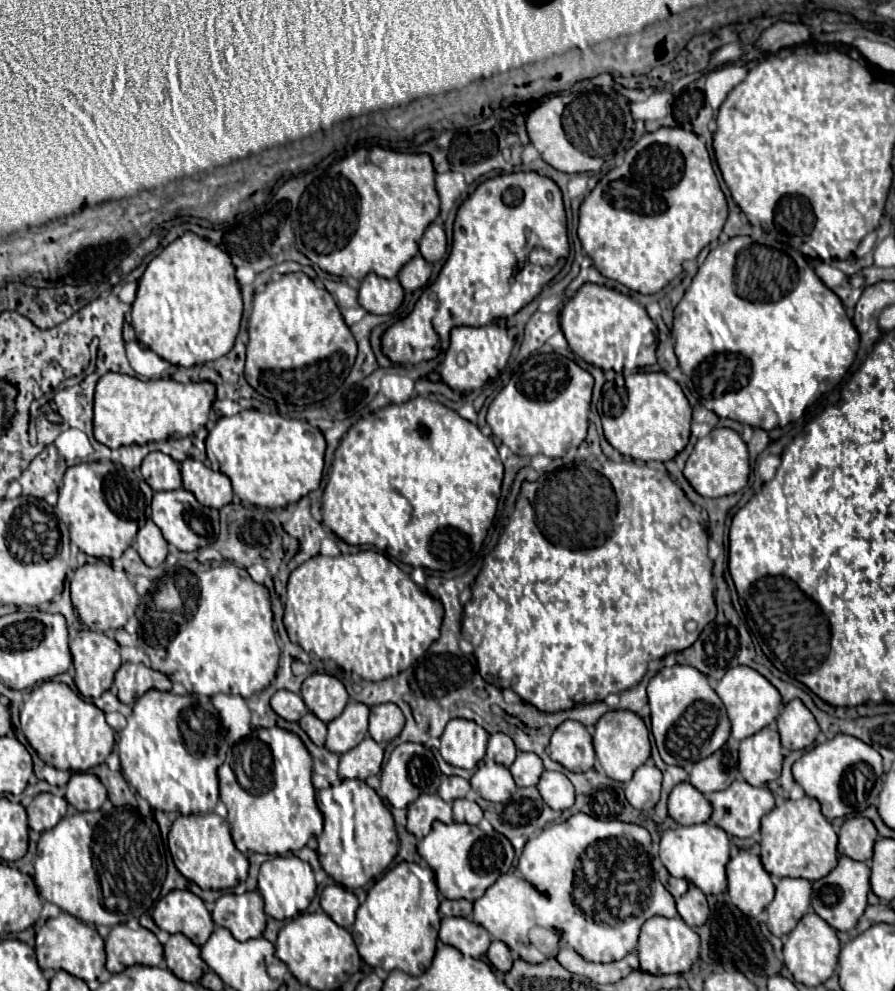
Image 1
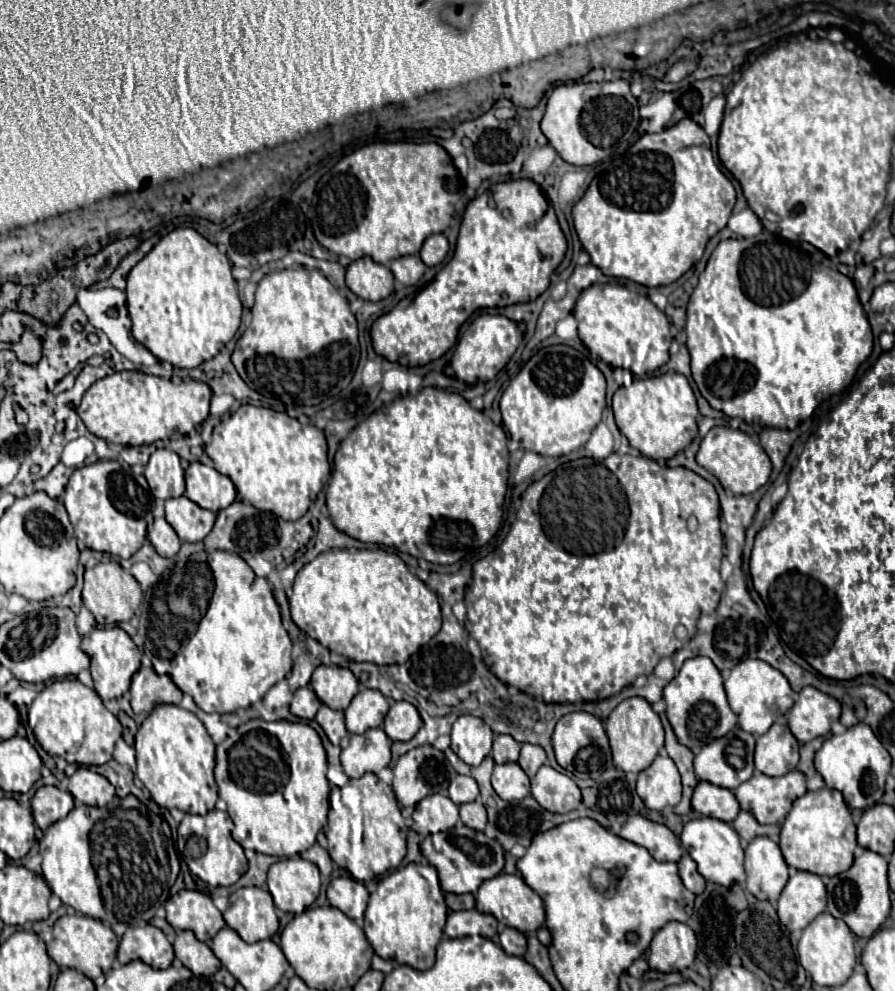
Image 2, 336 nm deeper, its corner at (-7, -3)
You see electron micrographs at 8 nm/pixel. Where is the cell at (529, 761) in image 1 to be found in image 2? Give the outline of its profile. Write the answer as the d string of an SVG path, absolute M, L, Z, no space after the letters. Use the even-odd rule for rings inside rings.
M523 744L521 746L521 758L517 760L519 766L523 768L523 772L533 778L537 774L537 770L547 762L545 750L541 746L533 746L533 744Z

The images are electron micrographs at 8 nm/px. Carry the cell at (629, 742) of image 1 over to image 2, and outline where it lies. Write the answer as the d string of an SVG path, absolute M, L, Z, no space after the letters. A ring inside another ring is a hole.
M627 698L623 700L613 712L611 716L605 720L605 730L609 736L609 744L611 744L611 756L613 756L613 764L625 772L641 772L647 766L651 766L651 762L655 760L655 756L659 754L659 750L663 748L663 726L659 716L651 710L649 702L643 698Z

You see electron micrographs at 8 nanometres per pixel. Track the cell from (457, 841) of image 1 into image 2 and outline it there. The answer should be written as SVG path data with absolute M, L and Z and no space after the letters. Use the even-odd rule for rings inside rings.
M459 822L447 834L429 834L421 842L421 852L427 856L427 862L437 868L439 882L443 892L453 894L475 894L481 882L495 878L505 866L505 850L497 840L487 838L483 832L471 830Z

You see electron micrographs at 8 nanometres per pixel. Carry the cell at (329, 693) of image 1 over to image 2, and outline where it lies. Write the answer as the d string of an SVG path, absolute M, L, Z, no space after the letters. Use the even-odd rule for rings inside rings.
M317 666L311 678L311 688L331 710L345 710L359 692L359 682L347 668Z

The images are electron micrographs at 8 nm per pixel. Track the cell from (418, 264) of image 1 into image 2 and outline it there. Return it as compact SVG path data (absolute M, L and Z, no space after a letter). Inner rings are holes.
M417 254L411 256L403 256L403 258L395 258L389 264L393 276L397 282L401 282L403 286L413 286L421 280L423 272L425 272L425 264Z

